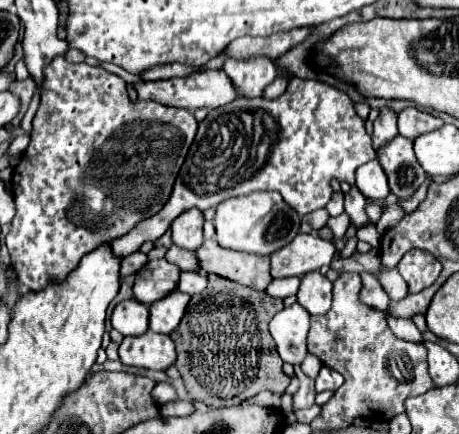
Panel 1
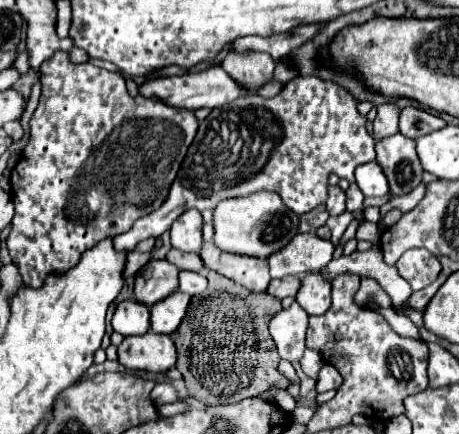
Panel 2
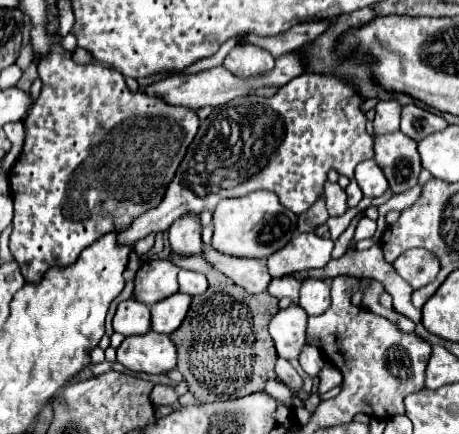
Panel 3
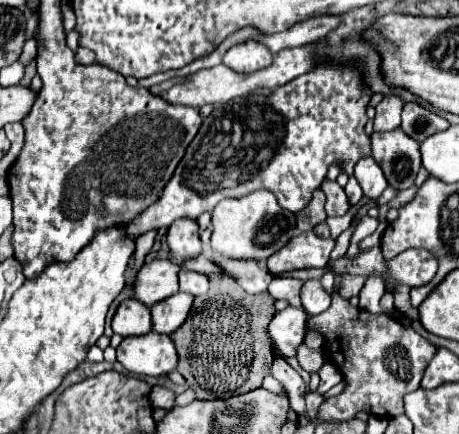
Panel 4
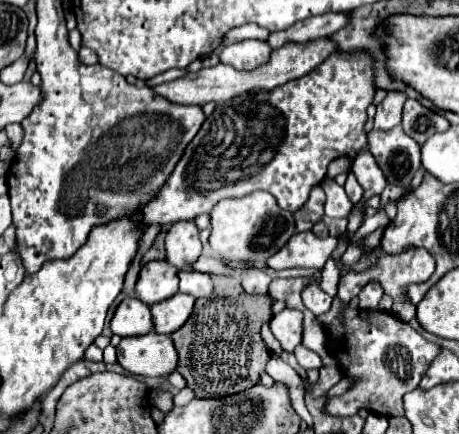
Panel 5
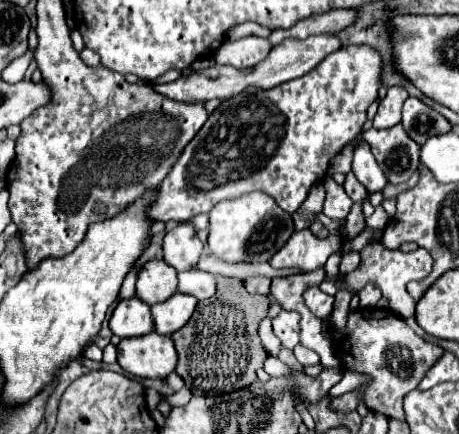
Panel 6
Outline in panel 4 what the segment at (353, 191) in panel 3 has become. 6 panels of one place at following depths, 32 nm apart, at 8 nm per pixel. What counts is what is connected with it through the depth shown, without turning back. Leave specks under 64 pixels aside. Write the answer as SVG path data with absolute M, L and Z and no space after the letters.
M354 176L348 180L348 184L346 184L344 190L346 190L346 194L348 194L348 202L350 202L352 206L360 202L360 198L362 198L362 188L360 188L360 184L356 182Z

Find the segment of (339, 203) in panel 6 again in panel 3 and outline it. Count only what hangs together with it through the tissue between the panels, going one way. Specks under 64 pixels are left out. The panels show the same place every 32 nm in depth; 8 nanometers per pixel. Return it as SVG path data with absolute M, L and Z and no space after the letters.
M326 182L326 208L330 216L340 216L346 212L346 194L338 184Z

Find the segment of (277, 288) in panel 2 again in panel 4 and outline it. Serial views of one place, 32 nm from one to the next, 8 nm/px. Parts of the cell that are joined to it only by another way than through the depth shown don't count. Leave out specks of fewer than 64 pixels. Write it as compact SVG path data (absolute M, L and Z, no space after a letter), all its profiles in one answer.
M274 278L268 286L268 292L272 298L280 300L280 298L286 298L290 302L290 306L302 306L300 304L300 288L302 288L302 280L296 280L296 278Z

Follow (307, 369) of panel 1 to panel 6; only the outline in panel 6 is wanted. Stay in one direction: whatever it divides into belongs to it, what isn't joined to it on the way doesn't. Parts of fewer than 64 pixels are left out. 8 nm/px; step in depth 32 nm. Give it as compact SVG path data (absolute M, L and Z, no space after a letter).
M298 344L294 348L294 354L296 354L296 360L302 364L304 368L309 366L316 366L320 363L320 358L316 352L308 348L304 348L302 344Z

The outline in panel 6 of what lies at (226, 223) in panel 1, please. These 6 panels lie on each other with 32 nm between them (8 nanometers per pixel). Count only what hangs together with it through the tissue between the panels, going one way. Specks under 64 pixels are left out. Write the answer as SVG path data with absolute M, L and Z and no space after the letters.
M250 192L236 200L218 202L210 210L210 236L208 246L210 252L230 264L236 262L268 262L292 236L294 224L292 216L284 212L272 196L266 192Z

